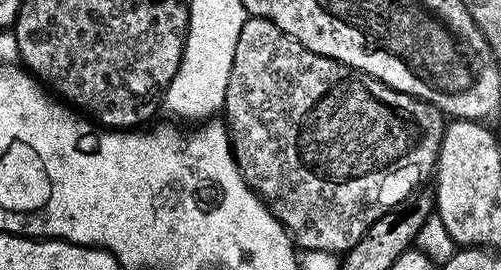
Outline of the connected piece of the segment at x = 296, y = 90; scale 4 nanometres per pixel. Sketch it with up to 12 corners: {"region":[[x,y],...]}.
{"region":[[246,19],[224,123],[307,252],[437,165],[436,106]]}

